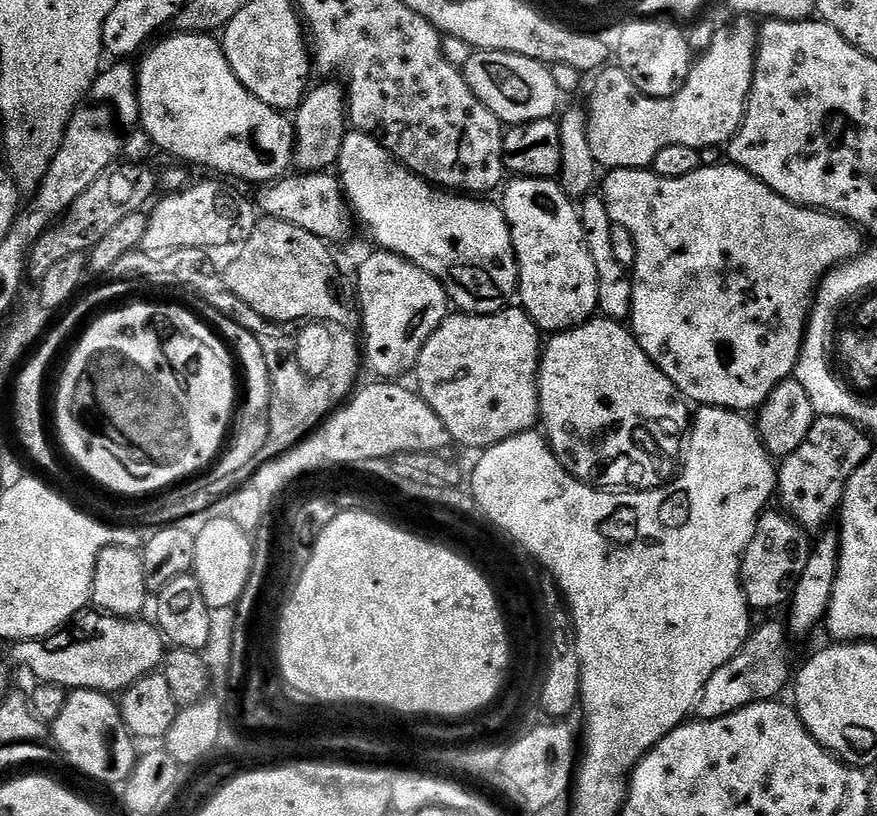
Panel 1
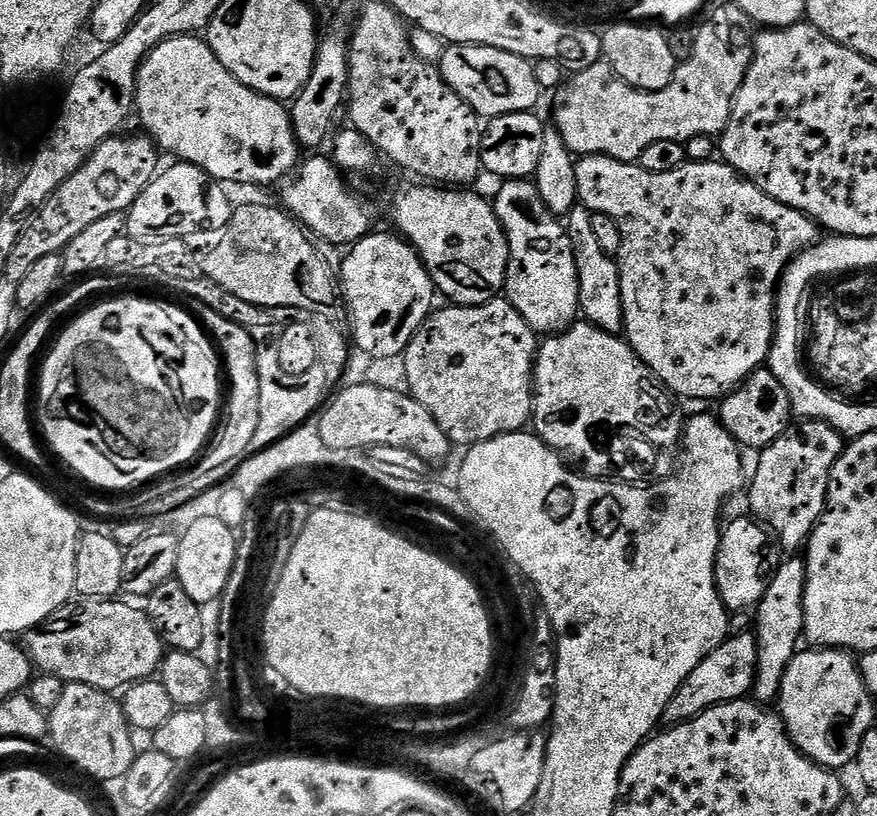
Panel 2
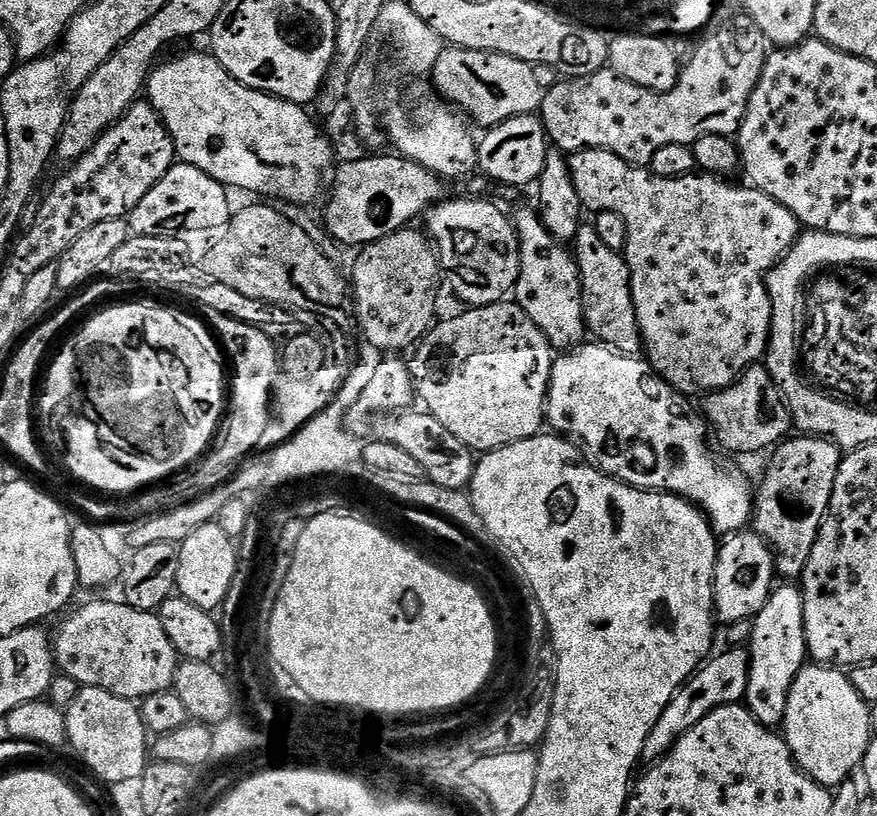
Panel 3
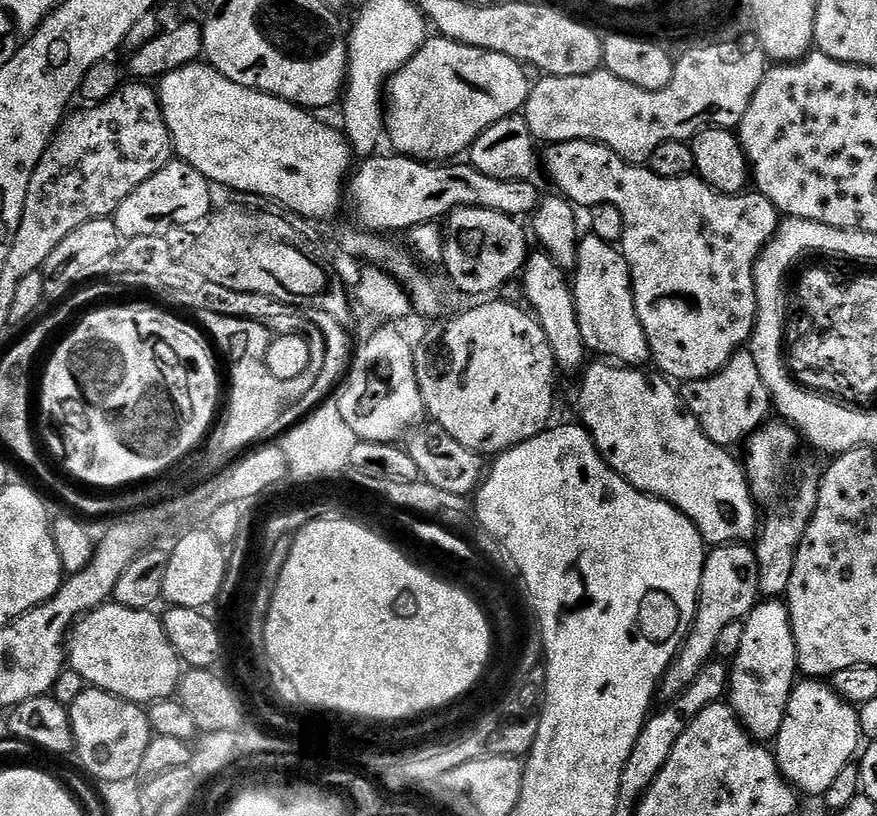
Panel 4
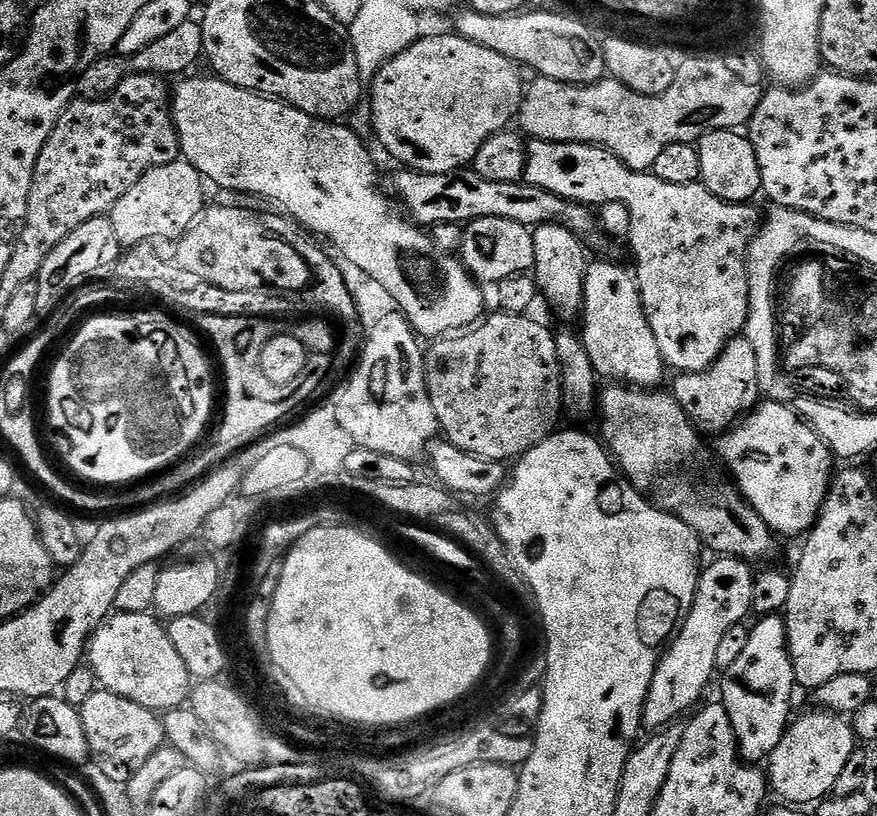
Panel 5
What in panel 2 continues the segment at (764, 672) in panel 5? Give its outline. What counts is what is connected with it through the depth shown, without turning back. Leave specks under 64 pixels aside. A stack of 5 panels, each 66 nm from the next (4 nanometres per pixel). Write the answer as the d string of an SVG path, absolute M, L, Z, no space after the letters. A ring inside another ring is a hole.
M788 558L780 569L771 573L768 589L754 609L756 615L756 682L751 695L757 704L772 706L780 695L780 683L786 666L795 658L804 636L804 587L806 586L805 561Z

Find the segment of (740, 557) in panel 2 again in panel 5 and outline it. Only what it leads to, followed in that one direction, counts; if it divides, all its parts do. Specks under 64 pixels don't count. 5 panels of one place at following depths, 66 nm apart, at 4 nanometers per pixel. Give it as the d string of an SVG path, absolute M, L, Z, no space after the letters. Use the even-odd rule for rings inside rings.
M722 556L713 561L709 568L707 565L701 571L692 609L656 663L644 703L644 724L652 730L667 728L669 724L679 721L683 712L691 713L701 703L700 695L704 687L711 682L712 675L714 680L718 672L714 657L722 643L722 634L726 634L730 626L744 624L752 612L753 565L733 556Z

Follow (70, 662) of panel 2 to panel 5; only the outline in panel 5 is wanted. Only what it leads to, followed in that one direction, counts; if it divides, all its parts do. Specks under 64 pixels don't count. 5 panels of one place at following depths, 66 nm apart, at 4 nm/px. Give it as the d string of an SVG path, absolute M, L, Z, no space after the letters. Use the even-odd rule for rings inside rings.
M116 612L96 628L86 649L87 667L93 668L99 687L105 692L113 692L122 698L130 698L130 702L138 702L138 706L146 706L150 711L163 714L172 708L183 708L189 703L194 687L190 670L186 670L186 662L178 655L174 642L170 642L168 629L155 615L126 614Z

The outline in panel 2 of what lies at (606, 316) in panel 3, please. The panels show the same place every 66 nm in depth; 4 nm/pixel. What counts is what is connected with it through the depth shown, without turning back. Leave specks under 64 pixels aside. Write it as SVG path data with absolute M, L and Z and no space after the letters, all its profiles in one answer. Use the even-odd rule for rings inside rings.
M583 206L573 208L566 216L568 237L572 239L572 249L580 279L580 310L587 323L601 328L604 332L620 334L624 331L620 266L613 257L602 250L597 235L594 234L593 217L593 213Z

